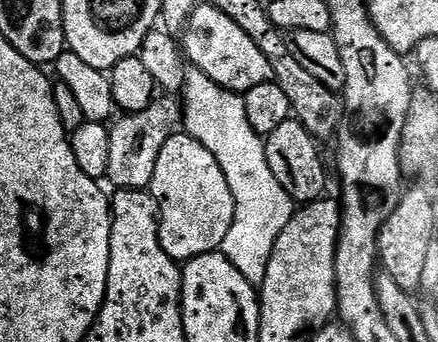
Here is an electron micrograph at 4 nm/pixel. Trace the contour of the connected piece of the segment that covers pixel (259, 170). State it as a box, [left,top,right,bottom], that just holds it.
[182,69,294,288]

